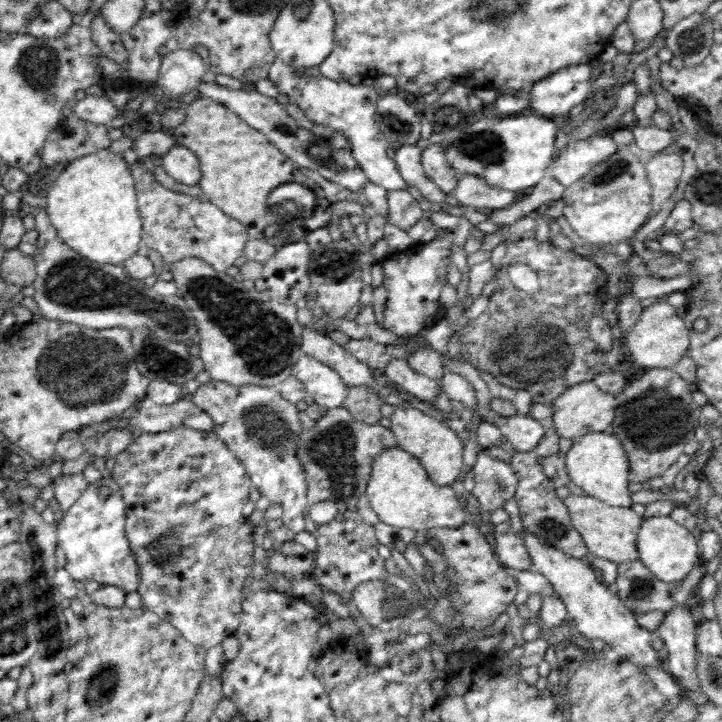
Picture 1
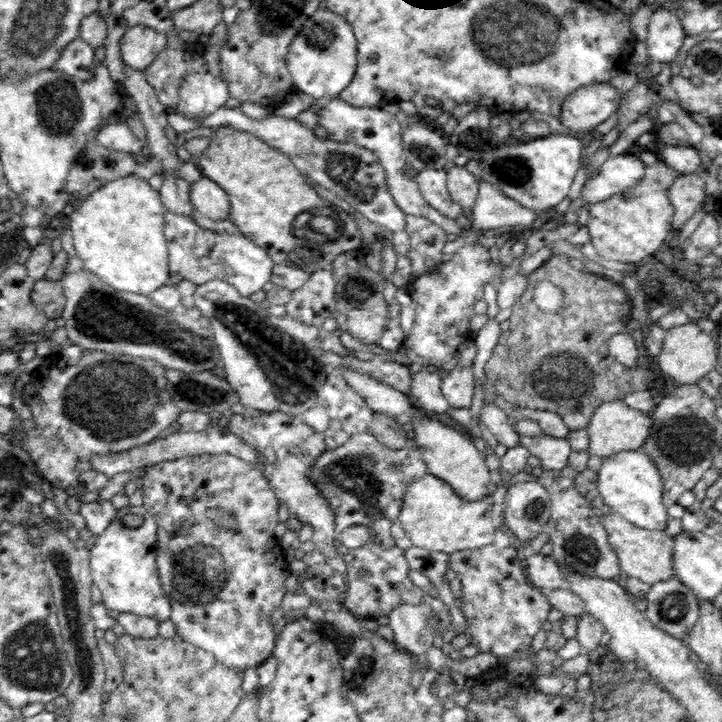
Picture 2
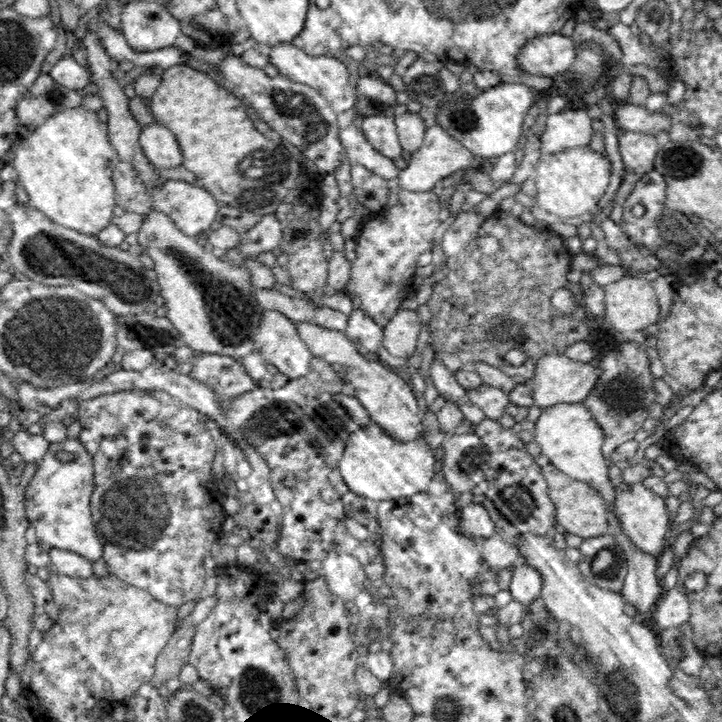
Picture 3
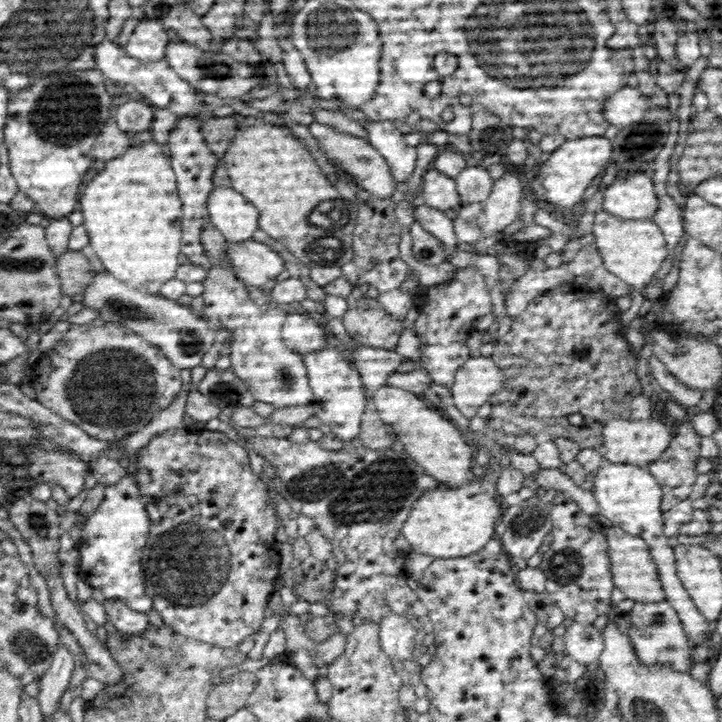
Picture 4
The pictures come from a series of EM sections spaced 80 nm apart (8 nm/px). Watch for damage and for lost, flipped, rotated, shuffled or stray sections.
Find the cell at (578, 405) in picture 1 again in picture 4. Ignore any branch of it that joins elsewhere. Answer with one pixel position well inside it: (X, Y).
(624, 441)

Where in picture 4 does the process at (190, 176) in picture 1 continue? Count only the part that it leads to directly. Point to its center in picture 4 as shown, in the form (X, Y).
(237, 220)

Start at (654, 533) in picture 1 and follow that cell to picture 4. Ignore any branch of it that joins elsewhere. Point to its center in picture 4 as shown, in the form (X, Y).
(701, 573)

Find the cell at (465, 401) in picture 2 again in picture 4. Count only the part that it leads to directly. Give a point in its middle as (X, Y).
(479, 379)

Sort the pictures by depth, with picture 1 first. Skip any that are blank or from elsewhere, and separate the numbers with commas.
1, 2, 3, 4

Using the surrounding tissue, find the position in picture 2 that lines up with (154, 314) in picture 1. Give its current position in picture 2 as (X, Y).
(177, 343)

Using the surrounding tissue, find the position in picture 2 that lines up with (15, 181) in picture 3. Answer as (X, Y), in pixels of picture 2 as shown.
(73, 246)

